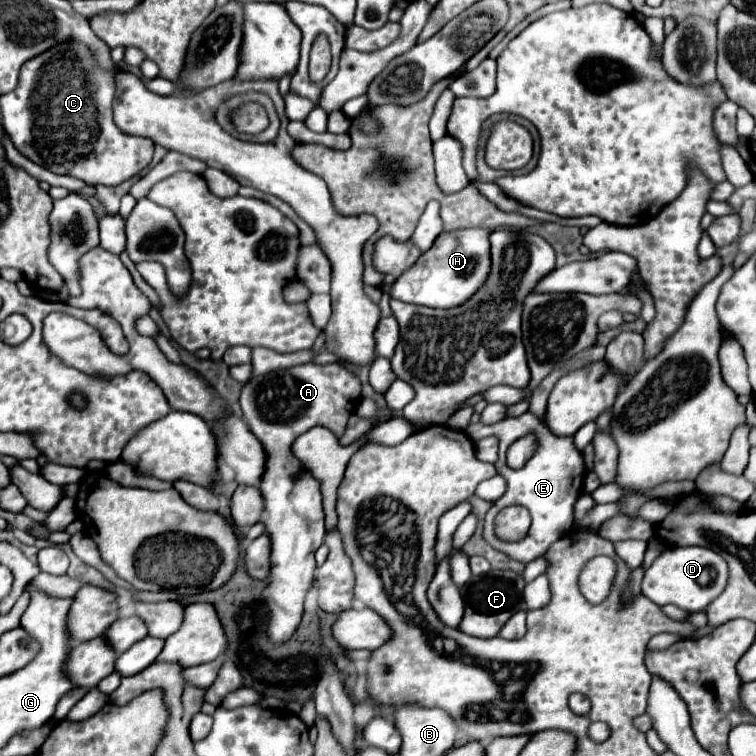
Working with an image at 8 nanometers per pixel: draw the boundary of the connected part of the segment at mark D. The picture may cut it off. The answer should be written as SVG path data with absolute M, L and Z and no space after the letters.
M676 546L664 550L652 566L646 570L642 580L642 594L654 604L674 604L686 612L700 612L720 596L728 584L728 564L726 560L710 548L702 546Z

